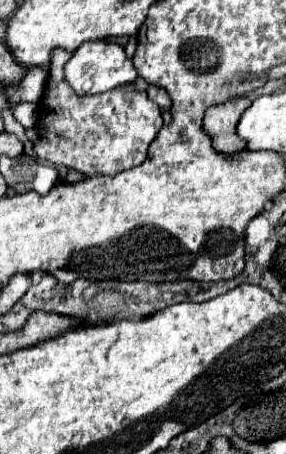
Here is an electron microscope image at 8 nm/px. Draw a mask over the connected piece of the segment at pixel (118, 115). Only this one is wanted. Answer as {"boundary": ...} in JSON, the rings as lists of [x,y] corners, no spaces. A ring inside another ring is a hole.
{"boundary":[[[59,48],[51,54],[47,86],[43,98],[39,100],[39,124],[43,134],[33,146],[35,154],[41,160],[75,168],[87,178],[115,176],[123,170],[139,166],[147,156],[149,144],[163,128],[161,110],[149,100],[145,88],[139,84],[125,84],[97,96],[75,96],[63,78],[63,66],[71,54]]]}

